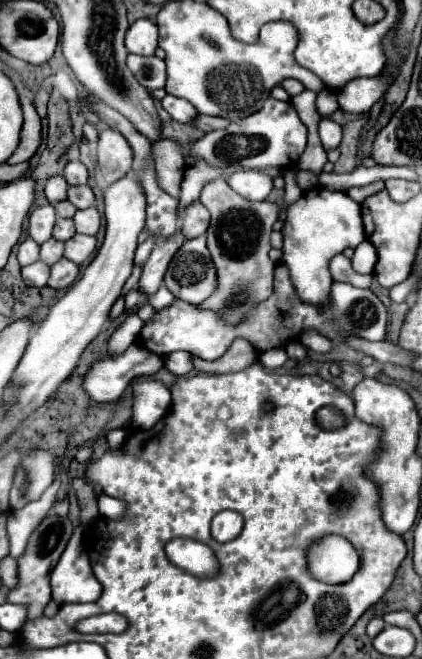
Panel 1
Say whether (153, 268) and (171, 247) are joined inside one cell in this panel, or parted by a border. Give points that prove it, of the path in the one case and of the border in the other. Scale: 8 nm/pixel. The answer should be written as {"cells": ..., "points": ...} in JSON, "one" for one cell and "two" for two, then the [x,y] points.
{"cells":"one","points":[[160,265]]}

